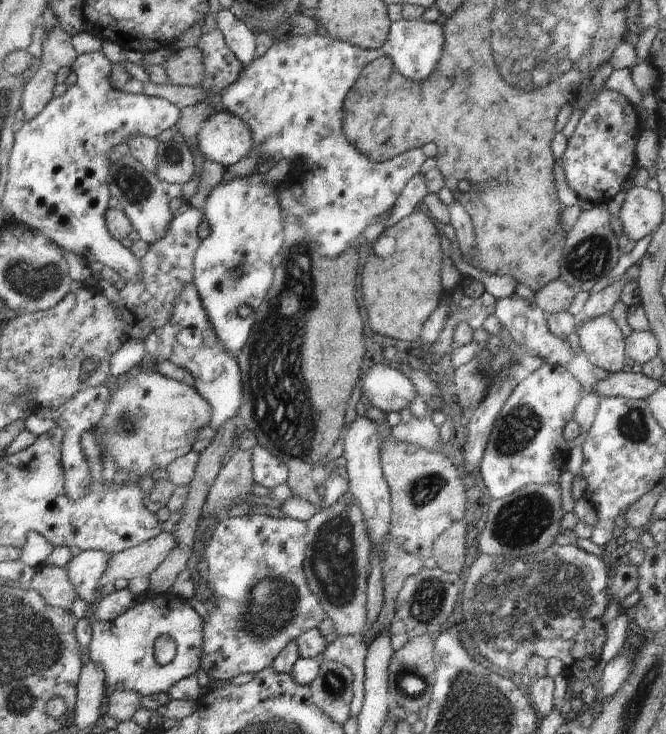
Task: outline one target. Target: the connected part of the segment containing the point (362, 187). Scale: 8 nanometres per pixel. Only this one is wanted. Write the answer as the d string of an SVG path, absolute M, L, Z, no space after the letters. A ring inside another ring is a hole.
M404 18L403 20L392 22L389 40L378 49L366 49L362 46L355 46L354 44L345 42L344 40L337 40L329 34L324 36L318 34L313 34L313 36L293 35L289 40L285 40L285 42L281 42L281 40L273 42L263 56L253 60L251 64L244 65L241 76L221 94L222 105L225 110L239 116L239 118L247 124L248 130L253 132L253 150L249 152L249 156L261 158L264 162L274 163L281 162L281 160L287 160L287 158L290 159L291 170L289 180L291 179L291 176L296 173L296 178L300 180L301 184L303 184L303 188L305 188L301 193L301 203L298 209L301 224L303 224L303 228L307 230L307 234L311 234L311 238L313 238L314 242L321 246L321 254L323 254L323 256L327 256L327 258L337 258L337 256L341 256L349 246L359 245L361 234L369 228L370 224L373 224L373 220L379 218L381 214L385 214L385 212L389 212L389 210L397 207L403 189L407 186L407 183L411 178L421 172L421 166L423 166L425 160L427 160L427 156L425 156L425 152L421 150L421 147L406 151L405 153L399 154L395 156L395 158L387 161L374 161L372 158L365 156L365 154L360 150L357 150L357 147L353 146L353 144L349 142L349 139L345 136L345 132L343 132L343 122L345 118L344 102L348 97L349 91L353 88L353 85L356 84L357 80L359 80L363 69L379 57L391 58L394 65L401 71L401 74L404 74L404 77L409 80L421 82L427 80L427 78L431 77L431 74L435 71L435 66L439 64L441 56L443 56L443 52L445 52L445 33L443 32L443 28L444 25L439 26L439 24L434 22L423 22L423 20L409 21ZM327 130L331 133L329 136L323 136L323 132L327 132Z

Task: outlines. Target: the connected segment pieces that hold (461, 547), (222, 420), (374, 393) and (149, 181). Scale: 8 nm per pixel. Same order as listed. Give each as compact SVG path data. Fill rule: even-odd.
M462 519L455 522L440 537L437 537L433 547L435 552L433 558L437 562L437 566L449 573L464 572L465 558L467 558L465 536L467 536L467 528L465 528L465 521Z
M189 284L185 292L177 298L175 314L171 322L159 332L162 344L160 358L165 358L188 370L195 378L195 388L200 391L209 404L213 406L213 422L211 428L219 430L231 418L237 419L245 402L244 382L237 358L225 350L219 342L213 322L205 310L204 303L194 284ZM235 356L235 358L233 358Z
M374 364L361 379L361 396L386 413L409 408L415 396L420 396L412 380L392 364Z
M133 154L123 156L109 165L108 180L110 194L118 200L118 207L127 213L140 238L149 244L163 240L175 215L169 210L171 198L162 185L163 181L149 172Z

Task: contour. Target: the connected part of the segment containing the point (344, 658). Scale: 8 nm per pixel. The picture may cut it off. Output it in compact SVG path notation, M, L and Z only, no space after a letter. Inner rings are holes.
M364 635L341 636L335 642L328 643L327 650L322 658L341 662L353 671L353 702L351 702L351 717L357 717L362 709L365 679L366 658L368 655L368 644Z

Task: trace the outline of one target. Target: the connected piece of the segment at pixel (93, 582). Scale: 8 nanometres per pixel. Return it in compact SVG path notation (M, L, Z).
M103 550L81 551L65 567L78 596L91 609L94 609L95 604L100 599L97 595L99 580L107 572L111 558L113 558L113 554L107 554Z

